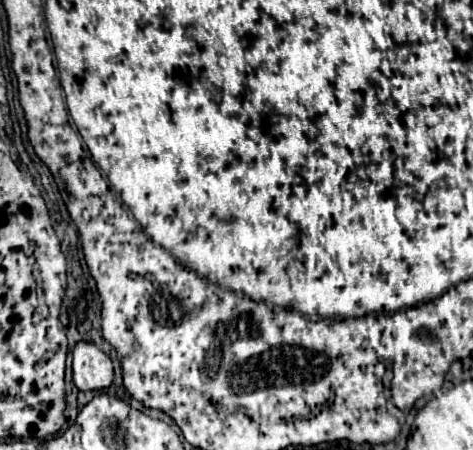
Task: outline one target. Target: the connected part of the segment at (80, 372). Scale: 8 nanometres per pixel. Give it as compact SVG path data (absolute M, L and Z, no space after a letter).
M77 343L73 349L73 383L81 391L107 389L113 383L111 359L93 343Z

